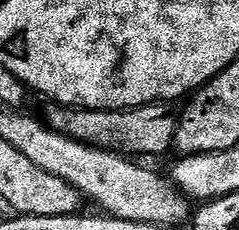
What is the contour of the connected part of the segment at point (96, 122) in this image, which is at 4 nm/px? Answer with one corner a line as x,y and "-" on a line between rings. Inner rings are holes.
151,102
133,110
81,110
55,104
47,108
46,122
53,130
88,146
97,146
99,150
111,150
125,156
164,154
173,149
176,141
178,114
172,111
171,105
163,102

